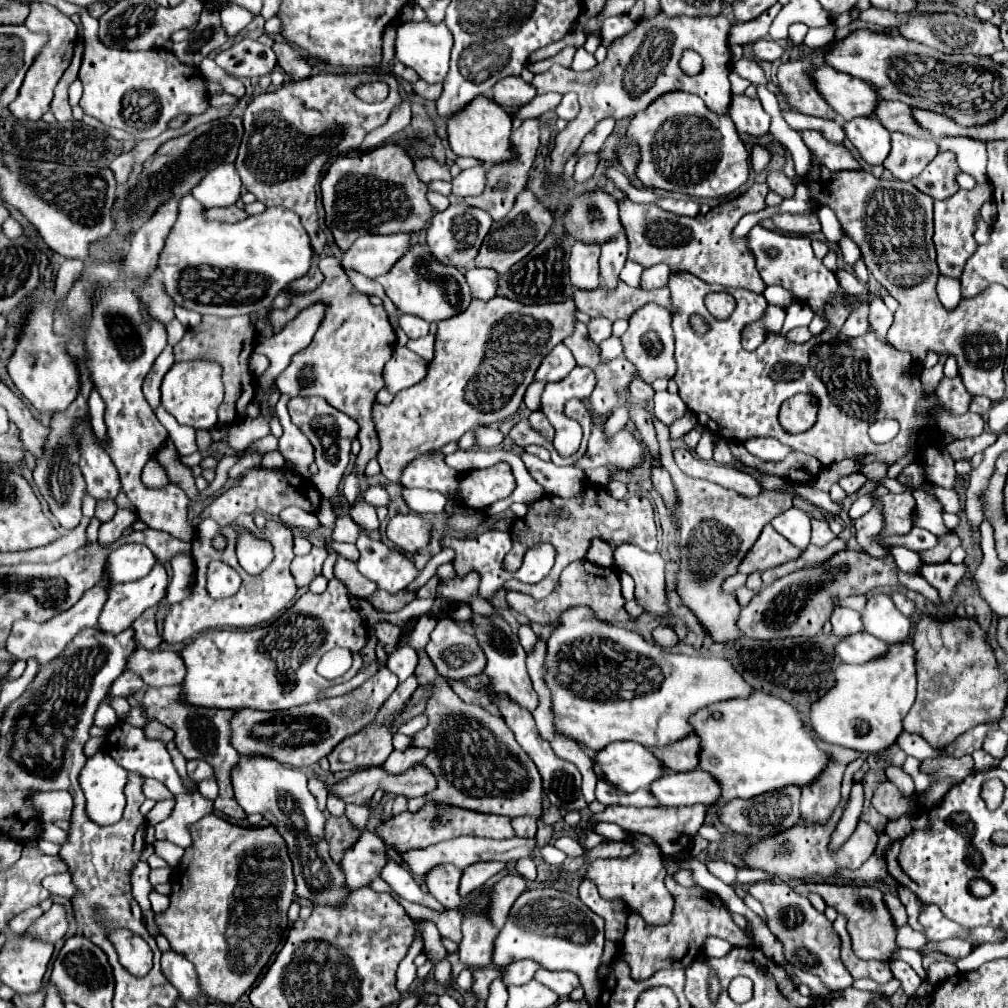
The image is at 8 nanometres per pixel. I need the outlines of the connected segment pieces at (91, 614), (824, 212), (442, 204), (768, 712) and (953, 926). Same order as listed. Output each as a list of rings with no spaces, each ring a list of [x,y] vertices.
[[[105,579],[99,583],[99,587],[93,587],[89,591],[85,591],[85,595],[65,613],[59,613],[57,617],[45,621],[45,623],[37,623],[37,621],[15,621],[11,635],[7,639],[7,651],[11,655],[15,655],[17,659],[29,659],[29,657],[37,657],[39,663],[45,663],[53,657],[57,657],[65,645],[75,637],[77,631],[85,629],[85,627],[95,627],[97,625],[97,617],[101,613],[101,605],[105,603],[107,597],[107,589],[105,589]]]
[[[821,207],[821,211],[819,211],[819,221],[821,221],[821,231],[823,231],[823,235],[827,237],[827,241],[829,243],[833,243],[833,245],[839,245],[839,241],[843,239],[843,229],[841,229],[841,225],[839,225],[839,221],[837,221],[837,217],[835,217],[835,213],[829,209],[829,207]]]
[[[429,193],[429,195],[427,195],[427,201],[429,201],[429,205],[431,205],[435,211],[445,211],[445,209],[449,207],[449,199],[443,197],[441,193]]]
[[[753,691],[749,697],[743,699],[727,699],[713,705],[707,705],[699,709],[695,715],[689,717],[689,725],[693,727],[693,733],[701,739],[701,751],[699,751],[699,763],[701,769],[711,773],[719,787],[721,797],[713,805],[727,803],[731,799],[751,799],[765,791],[783,789],[787,785],[809,785],[827,765],[827,753],[823,753],[811,735],[803,727],[803,719],[799,717],[797,709],[777,697],[771,697],[761,691]]]
[[[925,905],[921,913],[921,925],[925,925],[929,939],[933,941],[943,941],[943,939],[953,939],[957,935],[957,923],[949,921],[939,907],[935,905]]]

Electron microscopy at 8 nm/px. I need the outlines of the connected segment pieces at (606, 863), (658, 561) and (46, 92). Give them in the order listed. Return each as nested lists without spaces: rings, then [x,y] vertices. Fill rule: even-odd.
[[[637,835],[637,839],[631,843],[637,847],[635,855],[629,855],[625,859],[595,859],[589,865],[585,877],[597,883],[601,897],[605,897],[607,901],[621,899],[631,911],[637,911],[645,921],[661,925],[669,921],[673,911],[673,897],[663,883],[667,871],[661,863],[661,849],[645,835]]]
[[[621,545],[615,551],[617,569],[629,573],[635,581],[635,599],[643,607],[645,613],[653,613],[655,617],[669,617],[669,603],[667,603],[667,589],[665,589],[665,563],[659,553],[647,553],[643,549],[637,549],[635,545]]]
[[[39,1],[31,3],[31,13],[25,19],[25,25],[29,29],[35,29],[35,31],[45,29],[49,33],[49,45],[45,45],[45,49],[41,51],[41,57],[37,57],[37,61],[33,61],[33,69],[29,69],[29,73],[25,75],[25,85],[21,85],[17,99],[9,105],[9,111],[17,119],[39,121],[43,117],[43,113],[49,109],[49,103],[53,99],[53,89],[55,89],[57,81],[61,79],[61,75],[65,73],[65,69],[71,63],[73,45],[77,41],[77,27],[73,25],[73,21],[67,15],[57,11],[53,5],[39,3]]]

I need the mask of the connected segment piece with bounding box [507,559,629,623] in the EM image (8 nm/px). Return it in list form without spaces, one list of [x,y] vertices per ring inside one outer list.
[[[585,559],[573,561],[563,569],[559,583],[549,597],[539,601],[539,599],[533,599],[531,595],[525,595],[519,591],[507,591],[507,603],[511,609],[515,609],[517,613],[523,613],[529,621],[535,621],[535,623],[555,623],[559,613],[565,611],[567,607],[573,607],[573,605],[589,605],[593,609],[595,617],[601,621],[609,621],[609,623],[627,623],[629,621],[629,615],[623,609],[625,601],[621,597],[617,569],[597,567]]]

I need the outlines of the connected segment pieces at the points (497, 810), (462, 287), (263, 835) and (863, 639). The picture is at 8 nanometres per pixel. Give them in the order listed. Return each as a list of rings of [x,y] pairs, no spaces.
[[[417,649],[417,655],[419,655],[419,663],[415,669],[415,677],[421,687],[431,689],[431,695],[425,703],[425,715],[429,723],[411,739],[413,739],[413,747],[425,747],[429,751],[427,757],[415,765],[423,765],[425,769],[429,769],[437,779],[437,787],[423,797],[407,799],[409,811],[417,813],[427,803],[435,803],[435,805],[461,807],[477,813],[539,817],[541,775],[537,773],[537,767],[533,765],[529,755],[517,745],[505,721],[499,715],[479,705],[465,703],[459,695],[455,695],[449,689],[447,681],[443,681],[443,677],[435,671],[425,649]]]
[[[413,241],[413,245],[389,269],[389,273],[377,277],[375,281],[379,281],[383,285],[387,297],[397,305],[397,309],[401,313],[421,317],[429,323],[443,321],[447,317],[461,313],[461,309],[465,309],[465,305],[469,305],[469,301],[473,299],[469,293],[469,287],[465,285],[463,273],[457,271],[455,267],[449,267],[449,265],[443,265],[441,261],[437,261],[431,255],[429,247],[419,241]]]
[[[211,813],[191,825],[191,837],[193,845],[185,849],[181,863],[171,875],[171,903],[165,913],[155,915],[155,925],[169,939],[171,949],[177,949],[177,953],[183,953],[195,965],[203,993],[219,1003],[233,1005],[253,987],[283,939],[287,909],[295,893],[293,863],[275,825],[241,827]]]
[[[853,633],[845,639],[841,639],[833,651],[841,659],[841,663],[865,663],[871,661],[873,657],[881,657],[885,653],[887,643],[879,641],[877,637],[869,633]]]

